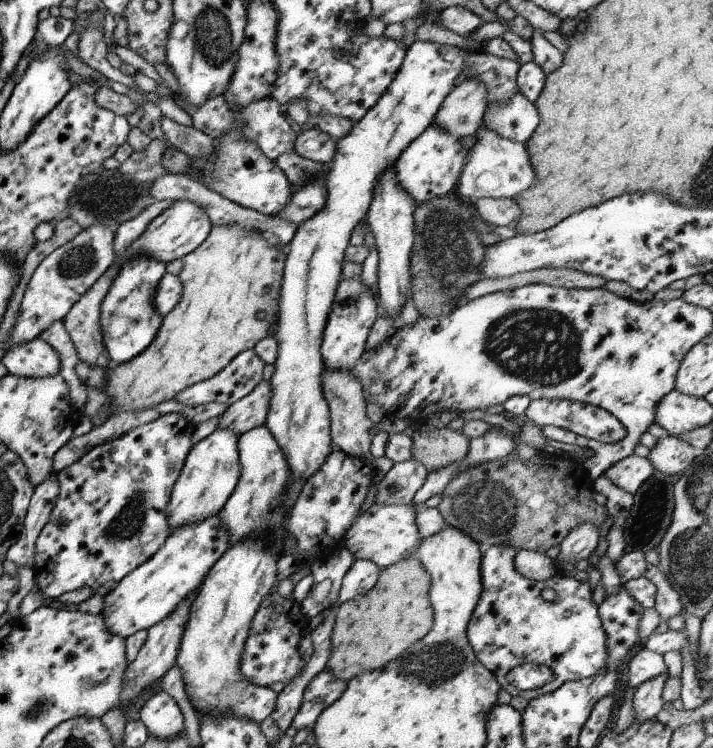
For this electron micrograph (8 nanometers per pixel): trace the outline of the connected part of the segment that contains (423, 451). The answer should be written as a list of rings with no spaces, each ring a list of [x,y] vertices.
[[[441,428],[429,433],[415,431],[412,435],[412,457],[424,464],[429,472],[440,466],[462,462],[469,451],[470,438],[461,430]]]

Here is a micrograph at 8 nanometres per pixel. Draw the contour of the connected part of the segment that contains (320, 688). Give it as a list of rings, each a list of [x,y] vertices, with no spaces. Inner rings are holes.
[[[330,670],[319,672],[305,688],[302,704],[291,725],[296,730],[314,730],[318,716],[342,696],[346,687],[347,683],[334,678]]]

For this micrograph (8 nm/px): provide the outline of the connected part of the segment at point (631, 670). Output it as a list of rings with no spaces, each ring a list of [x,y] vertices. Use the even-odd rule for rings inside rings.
[[[641,648],[627,666],[628,683],[633,688],[668,672],[663,656],[659,653],[652,653],[646,648]]]

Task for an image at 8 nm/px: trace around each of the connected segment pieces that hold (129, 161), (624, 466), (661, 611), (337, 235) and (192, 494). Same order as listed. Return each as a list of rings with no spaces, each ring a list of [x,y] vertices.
[[[154,140],[142,153],[133,152],[116,169],[104,169],[102,172],[88,174],[82,178],[68,200],[68,218],[72,218],[85,229],[87,226],[108,226],[114,234],[121,224],[136,218],[142,210],[154,204],[154,198],[150,194],[152,184],[158,176],[166,174],[161,165],[164,140]]]
[[[632,454],[618,460],[603,475],[614,482],[618,488],[634,495],[638,492],[638,488],[654,474],[654,468],[655,466],[648,460],[648,457],[639,457]]]
[[[649,564],[645,578],[648,578],[657,589],[655,609],[660,616],[661,621],[669,622],[674,616],[678,616],[683,611],[683,605],[674,588],[666,579],[666,576],[660,572],[659,568]]]
[[[413,42],[406,49],[402,66],[396,74],[392,84],[382,94],[380,100],[360,119],[353,122],[352,130],[344,138],[337,139],[336,154],[334,160],[328,165],[329,172],[326,179],[327,194],[326,206],[320,208],[320,212],[312,218],[302,222],[296,228],[296,234],[292,242],[288,244],[286,262],[280,288],[278,302],[278,322],[276,338],[278,338],[278,356],[274,362],[274,374],[270,378],[272,396],[265,425],[274,435],[282,453],[286,457],[292,481],[306,478],[306,481],[314,472],[320,470],[320,466],[326,462],[328,454],[332,452],[332,438],[330,438],[330,411],[322,390],[323,367],[320,352],[324,328],[328,322],[328,316],[332,312],[336,288],[342,280],[342,263],[346,248],[350,246],[350,236],[354,228],[359,224],[374,200],[374,188],[378,178],[388,166],[394,163],[400,154],[433,123],[442,102],[454,88],[456,78],[464,70],[464,56],[470,50],[455,46],[444,46],[435,42]]]
[[[217,428],[209,436],[194,444],[186,457],[176,484],[173,486],[168,506],[166,520],[170,532],[180,526],[190,526],[210,516],[216,516],[240,480],[239,434],[230,428]]]

